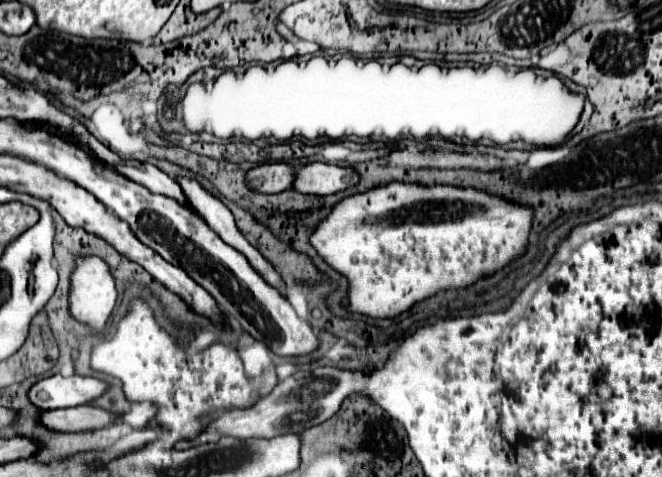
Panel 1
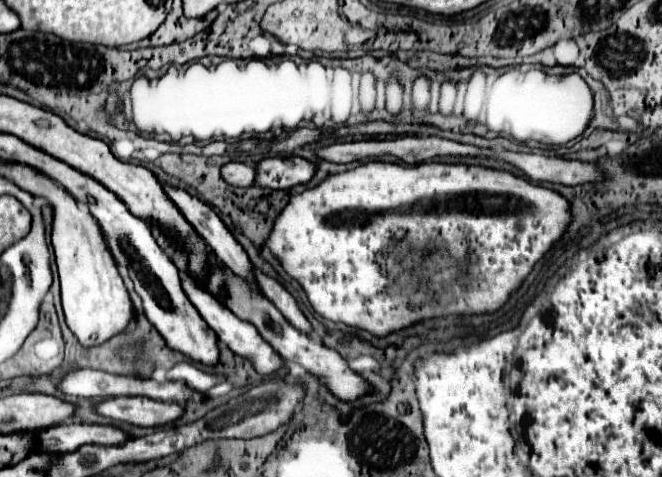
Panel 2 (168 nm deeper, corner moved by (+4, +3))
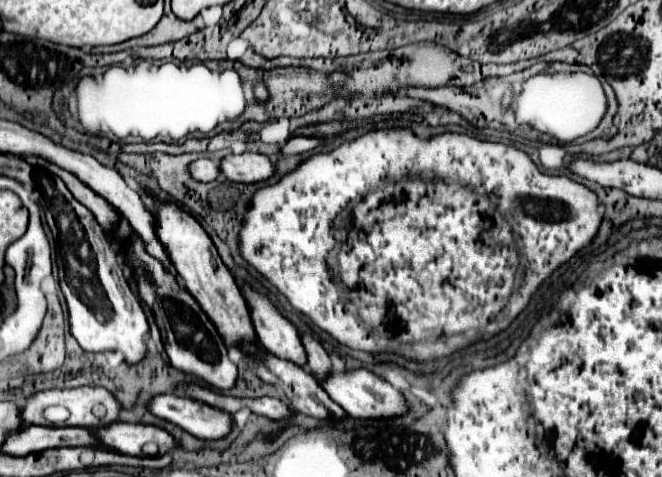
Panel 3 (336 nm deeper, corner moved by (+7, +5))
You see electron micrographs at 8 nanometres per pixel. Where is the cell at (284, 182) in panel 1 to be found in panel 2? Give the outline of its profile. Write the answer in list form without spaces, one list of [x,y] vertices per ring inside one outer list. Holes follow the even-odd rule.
[[[227,163],[221,167],[221,177],[229,183],[229,185],[237,185],[237,187],[249,187],[255,181],[255,169],[251,165],[245,163]]]

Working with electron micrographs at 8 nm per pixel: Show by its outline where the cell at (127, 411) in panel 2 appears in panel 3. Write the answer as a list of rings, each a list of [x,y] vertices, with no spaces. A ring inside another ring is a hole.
[[[156,395],[148,401],[148,411],[200,439],[220,439],[232,429],[232,415],[184,395]]]

